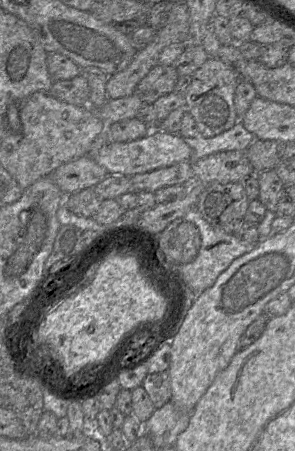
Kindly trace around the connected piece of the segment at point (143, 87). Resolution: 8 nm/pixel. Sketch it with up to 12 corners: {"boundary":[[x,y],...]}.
{"boundary":[[156,65],[134,94],[153,104],[173,92],[178,79],[173,65]]}

